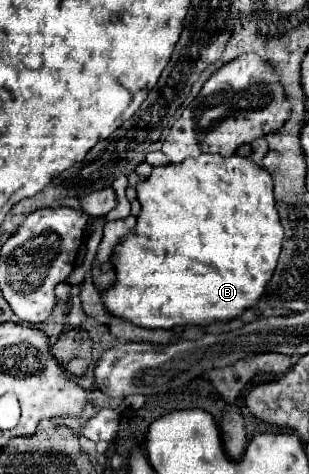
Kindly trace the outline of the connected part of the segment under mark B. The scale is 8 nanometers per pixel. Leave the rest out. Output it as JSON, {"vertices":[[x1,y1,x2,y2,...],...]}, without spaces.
{"vertices":[[199,155,199,157,187,157,183,163,171,163,165,167,155,167,153,173,137,185,137,197,141,203,141,213,137,217,137,227,135,233,123,237,115,245,115,271,117,271,117,281,115,285,103,293,103,305,117,317,129,319,131,323,139,327,161,327,161,329,171,329,175,325,207,325,211,321,229,321,237,315,241,315,247,307,253,307,267,281,273,275,273,269,277,265,277,257,281,253,281,241,283,241,283,227,279,223,279,213,275,207,275,195,273,195,273,177,257,165,249,157,241,155,231,155,231,157,221,157,221,155]]}

